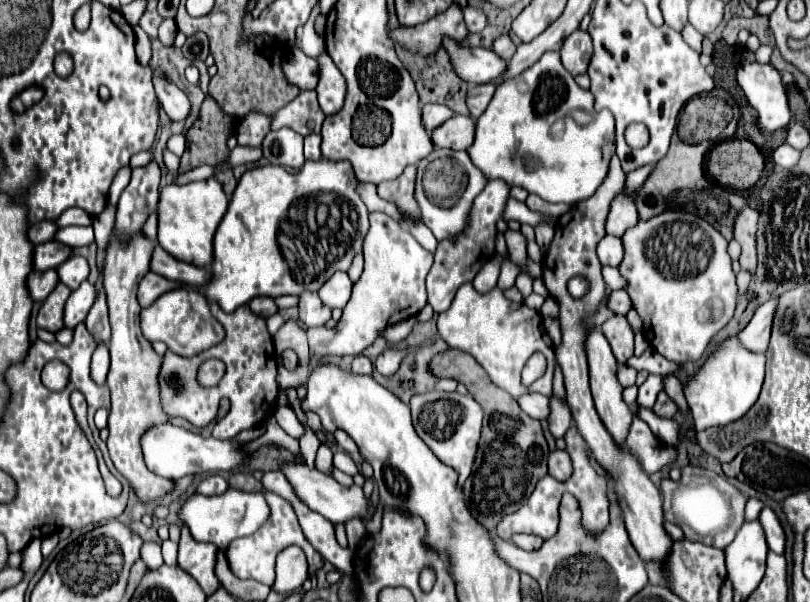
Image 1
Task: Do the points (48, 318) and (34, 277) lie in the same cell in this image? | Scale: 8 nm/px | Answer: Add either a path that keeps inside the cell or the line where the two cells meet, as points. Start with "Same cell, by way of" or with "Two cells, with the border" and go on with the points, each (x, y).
Two cells, with the border (42, 301), (45, 301), (50, 296), (50, 293), (55, 291), (56, 285), (60, 283)

